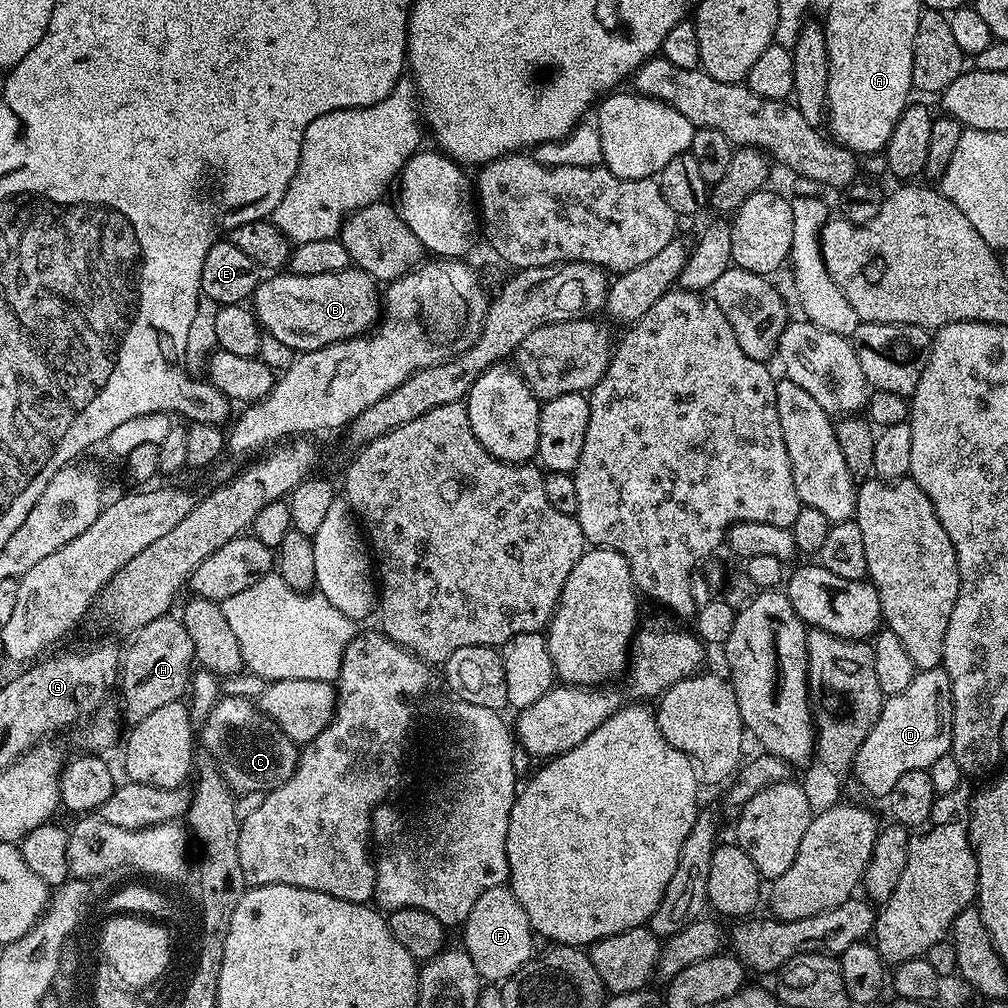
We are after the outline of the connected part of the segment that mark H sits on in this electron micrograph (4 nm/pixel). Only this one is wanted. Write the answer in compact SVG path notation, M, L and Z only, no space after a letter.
M169 614L142 626L129 639L132 641L129 642L128 649L123 649L118 673L119 707L122 709L123 719L128 719L129 725L142 722L142 718L158 710L158 706L179 700L189 691L196 651L194 642L190 642L190 634L186 634L183 619L176 617L175 620L174 617L175 615Z

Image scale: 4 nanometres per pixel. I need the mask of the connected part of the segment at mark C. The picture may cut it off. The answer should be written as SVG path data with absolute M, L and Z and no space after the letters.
M221 695L210 714L203 717L202 724L204 748L212 755L211 763L219 768L220 775L233 793L267 794L282 786L296 773L296 764L300 761L300 748L246 697Z

